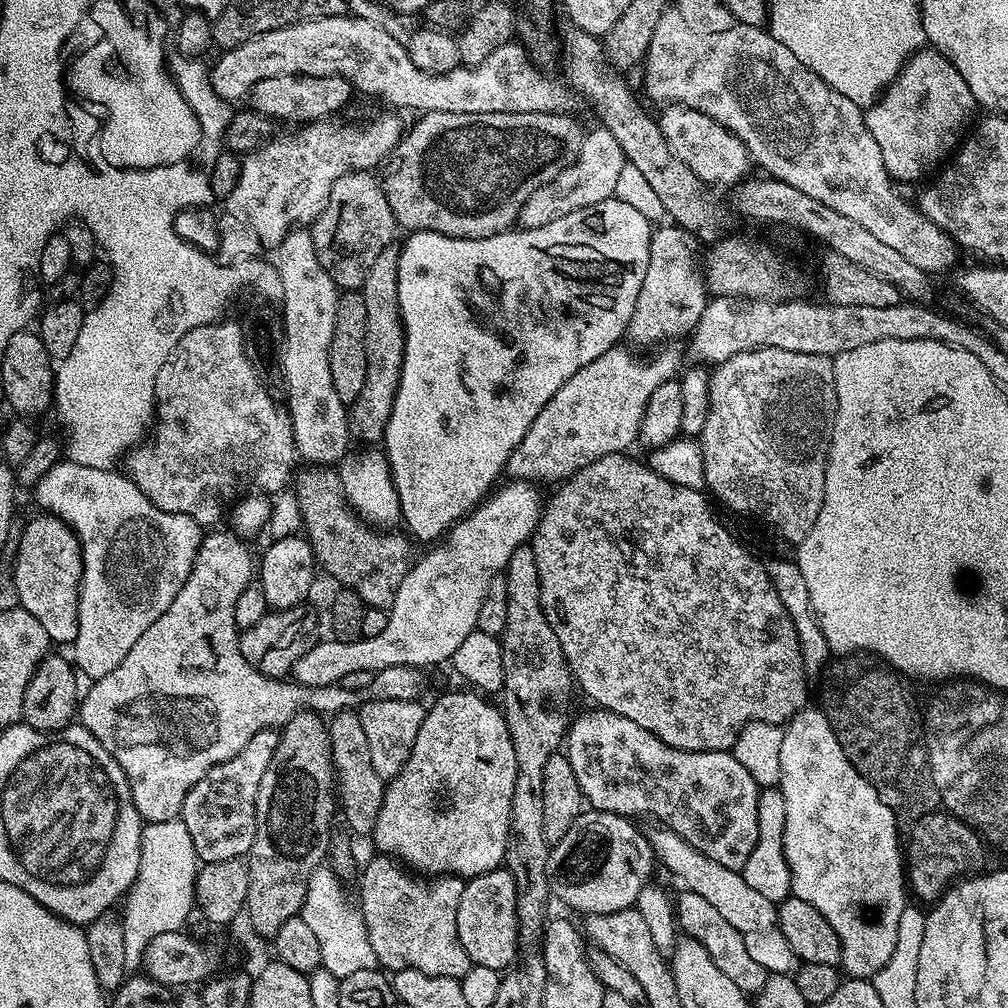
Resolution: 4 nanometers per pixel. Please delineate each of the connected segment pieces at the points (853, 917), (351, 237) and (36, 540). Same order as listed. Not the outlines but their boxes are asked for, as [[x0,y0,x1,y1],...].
[[778,706,906,980],[310,170,398,290],[12,514,84,645]]

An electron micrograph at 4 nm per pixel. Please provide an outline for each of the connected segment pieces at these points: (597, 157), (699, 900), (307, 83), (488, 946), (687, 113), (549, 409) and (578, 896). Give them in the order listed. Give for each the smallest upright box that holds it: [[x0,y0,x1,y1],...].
[[519,126,625,229],[674,890,769,994],[250,76,354,126],[458,866,520,970],[658,103,753,189],[507,342,682,482],[546,810,658,917]]

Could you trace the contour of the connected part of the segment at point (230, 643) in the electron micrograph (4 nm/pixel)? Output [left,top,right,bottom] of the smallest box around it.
[78,530,362,824]

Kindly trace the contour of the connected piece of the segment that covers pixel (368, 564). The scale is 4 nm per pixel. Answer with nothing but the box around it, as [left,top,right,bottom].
[294,466,414,610]

